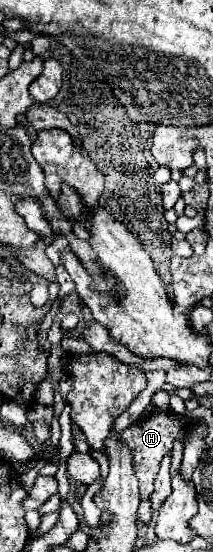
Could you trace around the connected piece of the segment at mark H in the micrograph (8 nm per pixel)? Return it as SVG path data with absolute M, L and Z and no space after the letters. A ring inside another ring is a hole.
M158 390L154 396L152 396L152 402L154 406L158 408L160 414L156 416L148 416L148 418L140 418L138 422L134 422L132 426L128 426L124 432L120 432L120 440L132 450L132 462L134 462L134 474L140 482L140 499L141 503L138 510L138 519L147 524L152 518L152 510L148 496L152 494L154 490L154 478L158 474L158 468L160 468L160 462L164 456L168 456L172 452L172 446L176 440L188 440L190 436L190 428L192 428L192 422L186 418L186 416L176 416L172 414L170 410L170 402L168 402L168 394Z

